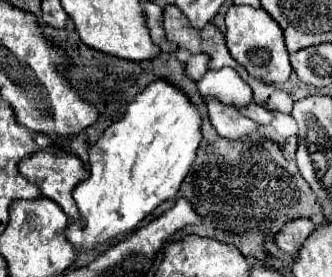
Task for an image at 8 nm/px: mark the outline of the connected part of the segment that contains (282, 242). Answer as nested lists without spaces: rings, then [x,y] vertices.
[[[297,218],[287,222],[277,234],[275,244],[279,250],[283,250],[287,256],[295,256],[303,244],[303,240],[315,230],[315,222],[309,218]]]

